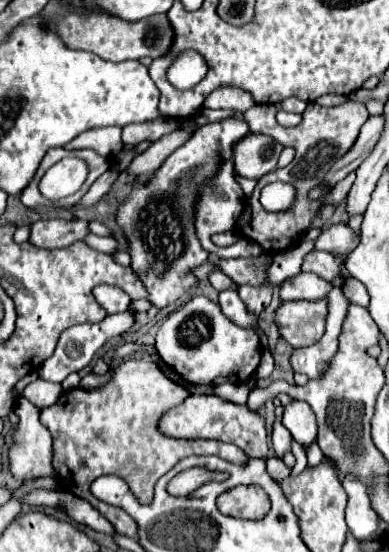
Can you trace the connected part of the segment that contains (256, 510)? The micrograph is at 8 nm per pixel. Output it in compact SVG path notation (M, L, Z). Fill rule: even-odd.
M234 486L218 496L218 508L228 516L258 520L268 512L270 500L260 486Z

